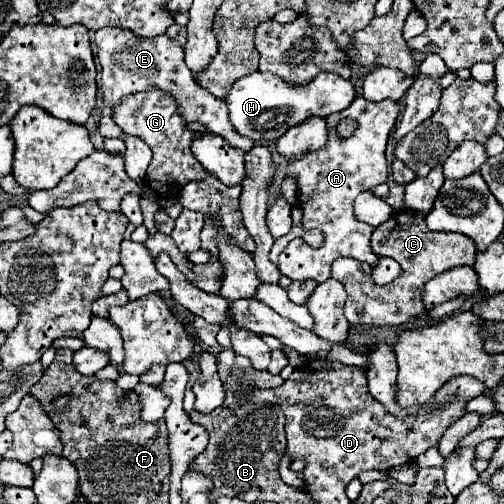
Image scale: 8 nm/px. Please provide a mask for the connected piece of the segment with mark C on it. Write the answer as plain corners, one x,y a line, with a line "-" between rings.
401,210
393,212
387,222
375,228
373,232
373,250
379,256
389,256
403,266
403,272
395,278
395,282
387,286
379,286
373,282
367,284
347,284
347,278
343,278
343,260
333,264
333,276
337,276
339,282
343,282
347,290
347,304
345,304
345,316
347,320
355,324
371,324
371,326
399,326
409,322
411,318
419,316
425,306
421,302
423,286
435,278
437,274
451,270
455,266
469,264
473,266
477,248
465,234
455,232
431,232
425,224
425,212
413,212
413,210

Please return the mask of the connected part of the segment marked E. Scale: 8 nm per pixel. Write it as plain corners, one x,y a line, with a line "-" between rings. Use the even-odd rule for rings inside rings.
103,28
103,30
95,32
95,44
97,44
97,58
101,62
101,82
103,82
103,98
105,98
105,108
101,114
99,132
109,138
121,138
127,144
125,172
131,180
135,180
139,184
145,180
145,170
151,162
151,148
139,138
119,134
119,130
111,118
111,110
113,110
115,102
119,102
119,98
133,94
133,92
139,92
139,90
147,90
151,86
157,86
157,88
169,92
177,100
179,112
187,118
187,122
197,120
197,122
205,124
207,130
221,136
229,146
233,146
237,150
249,152
255,146
255,142
251,138
241,136
231,126
227,104
223,100
215,98
213,94
207,94
207,90
203,90
191,78
191,70
187,70
187,66
183,62
183,48
177,40
169,38
167,34
163,34
159,38
135,38
135,34
127,34
127,30

